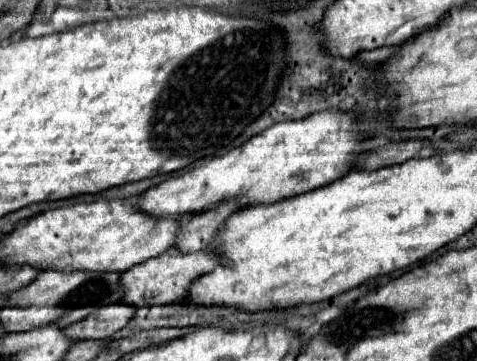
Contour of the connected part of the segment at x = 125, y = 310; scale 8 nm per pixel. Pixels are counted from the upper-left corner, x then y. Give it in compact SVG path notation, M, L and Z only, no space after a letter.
M114 303L96 309L92 315L82 319L80 323L66 327L68 335L76 335L78 339L106 339L128 325L128 321L134 317L136 307L126 303Z

